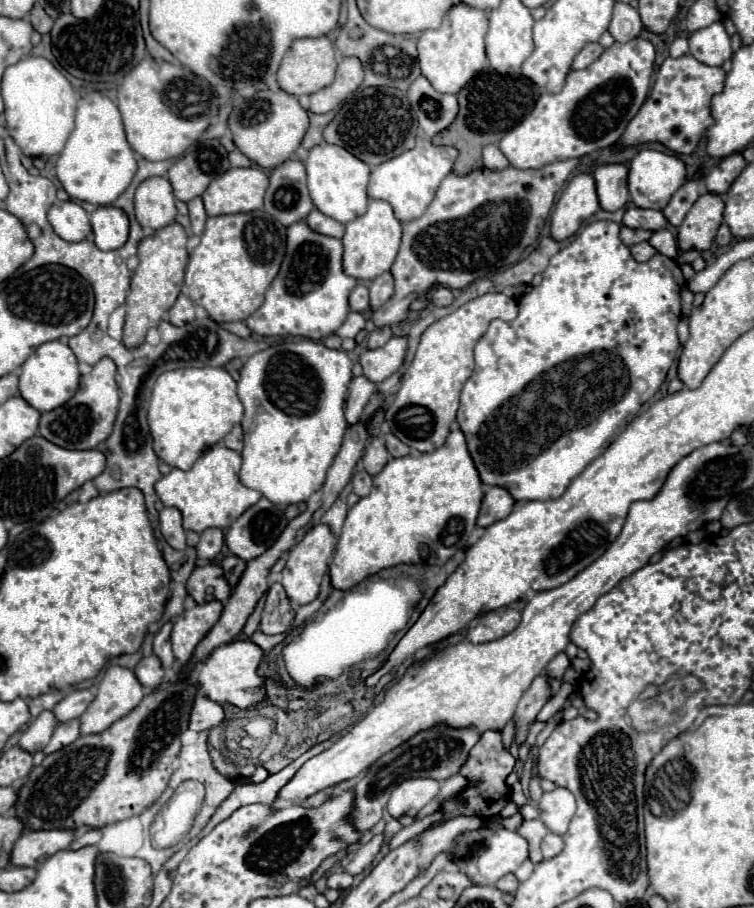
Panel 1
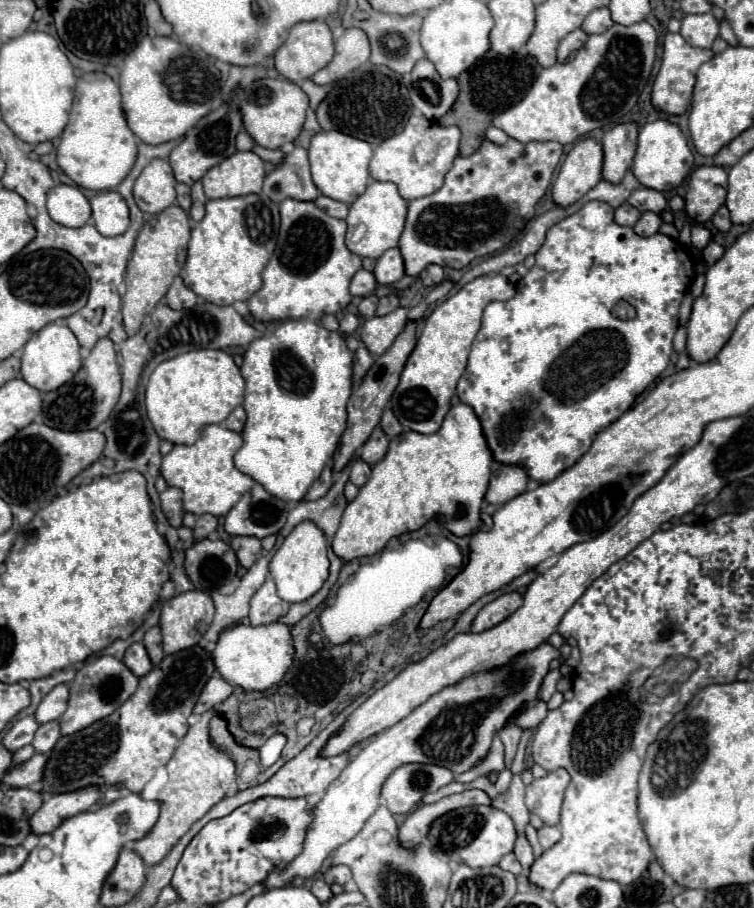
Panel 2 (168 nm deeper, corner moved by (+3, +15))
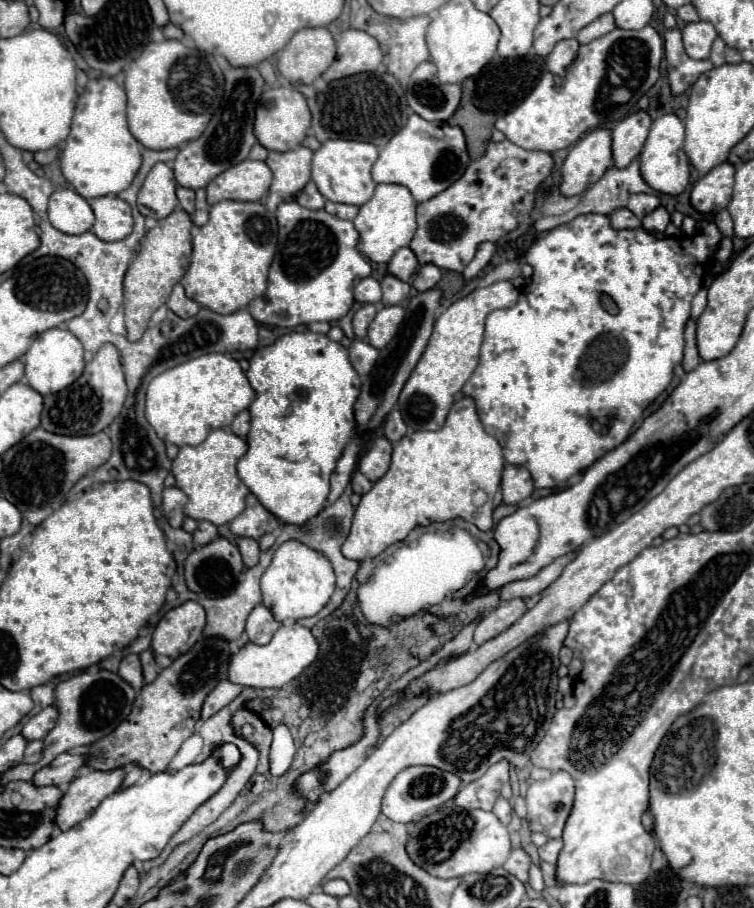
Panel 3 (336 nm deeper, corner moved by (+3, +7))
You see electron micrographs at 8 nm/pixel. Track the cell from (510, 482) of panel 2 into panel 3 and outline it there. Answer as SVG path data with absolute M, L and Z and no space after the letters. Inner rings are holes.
M505 465L503 471L503 481L501 481L501 491L503 491L503 503L513 505L521 503L533 493L533 479L531 473L525 467L519 465Z

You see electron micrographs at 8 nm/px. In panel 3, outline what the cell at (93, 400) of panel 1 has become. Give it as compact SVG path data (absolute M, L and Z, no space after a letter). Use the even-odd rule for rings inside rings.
M111 343L103 345L85 365L83 375L65 391L45 397L41 427L59 435L91 435L103 431L119 415L127 397L125 375L119 359L119 349Z

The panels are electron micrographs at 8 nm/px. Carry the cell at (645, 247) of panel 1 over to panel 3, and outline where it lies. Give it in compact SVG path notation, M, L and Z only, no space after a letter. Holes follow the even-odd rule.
M659 205L647 217L643 217L643 229L647 229L649 233L661 233L661 231L665 231L667 223L669 223L669 213L667 213L667 209L663 205Z

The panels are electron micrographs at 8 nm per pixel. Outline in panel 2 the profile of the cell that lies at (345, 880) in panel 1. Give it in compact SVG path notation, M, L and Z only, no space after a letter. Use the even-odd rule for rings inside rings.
M333 865L329 871L323 873L323 879L327 883L339 883L345 885L351 879L351 869L347 869L347 865Z

